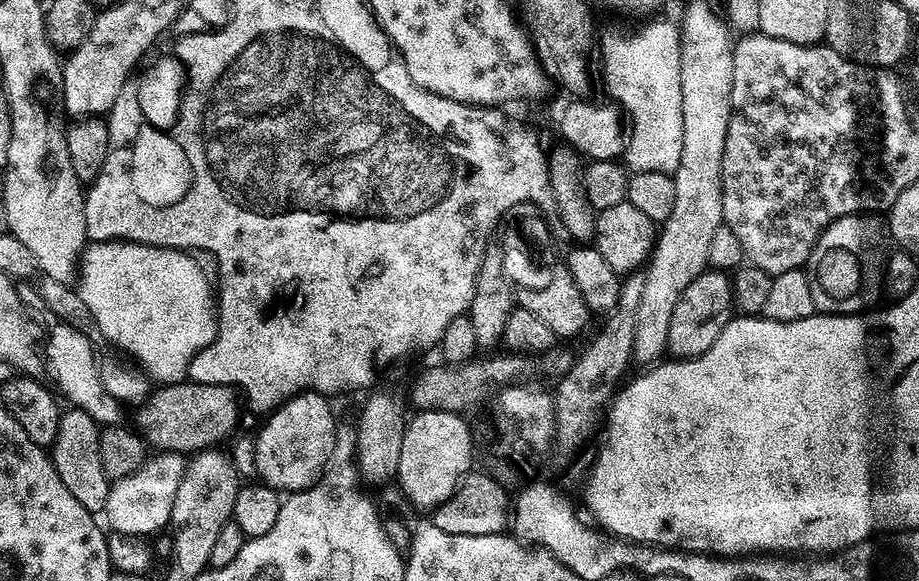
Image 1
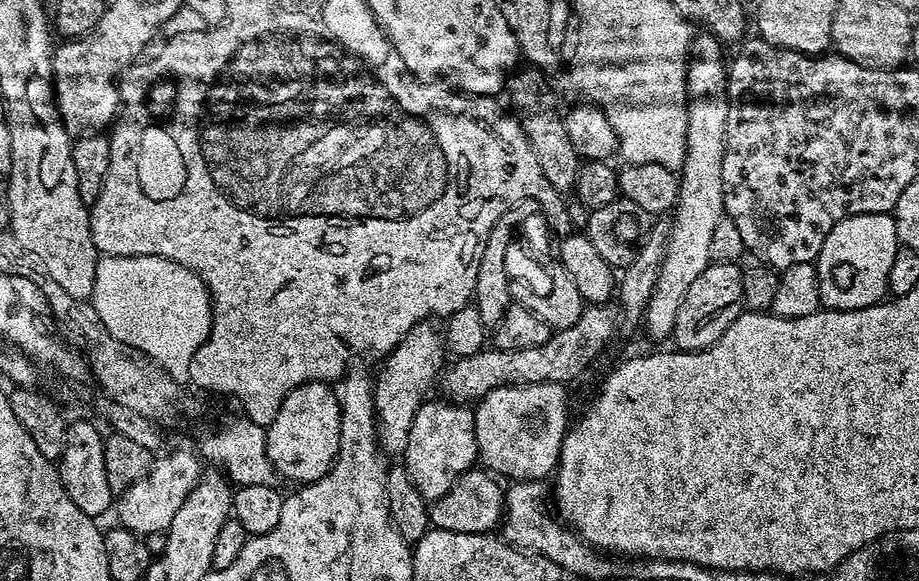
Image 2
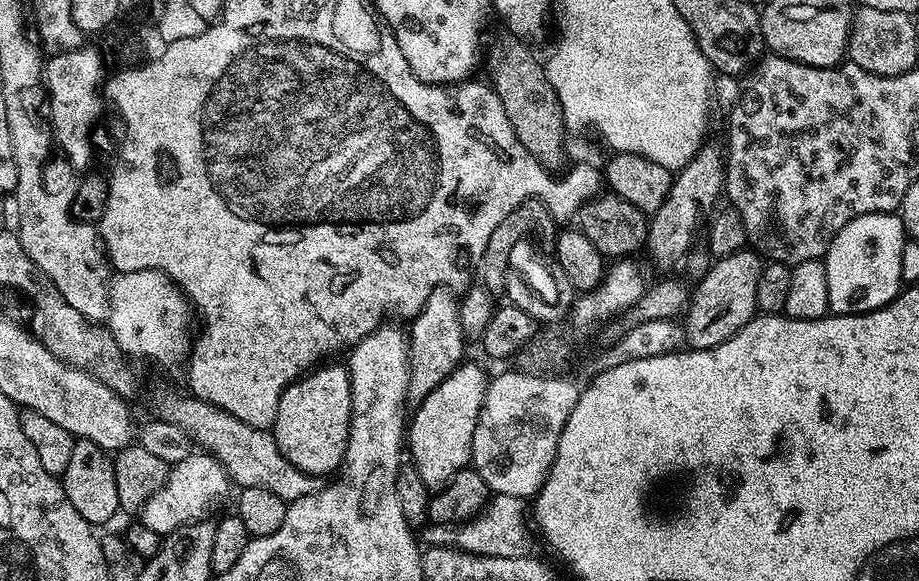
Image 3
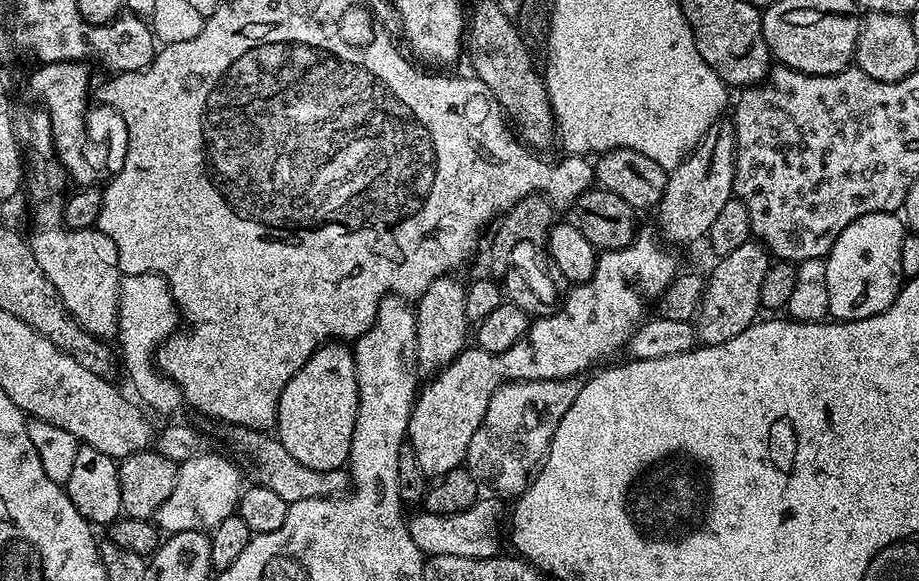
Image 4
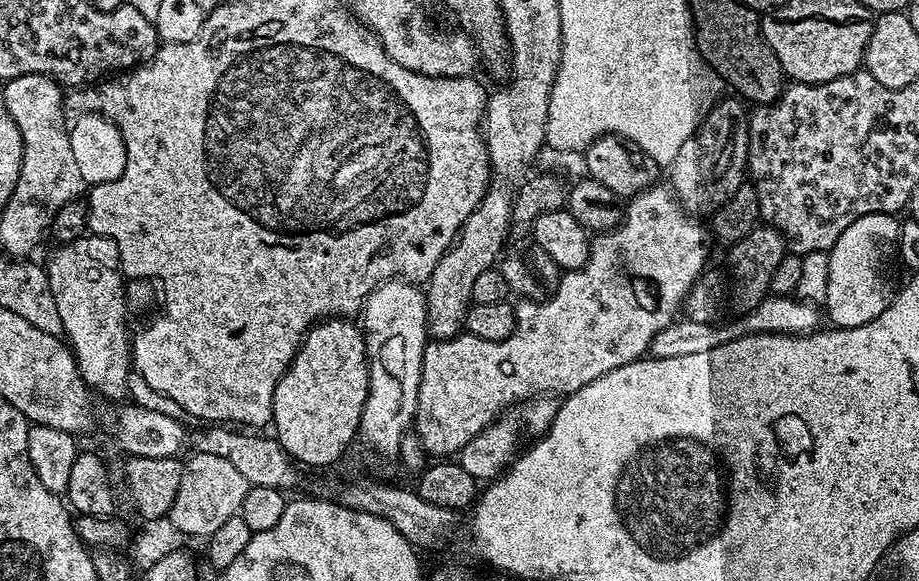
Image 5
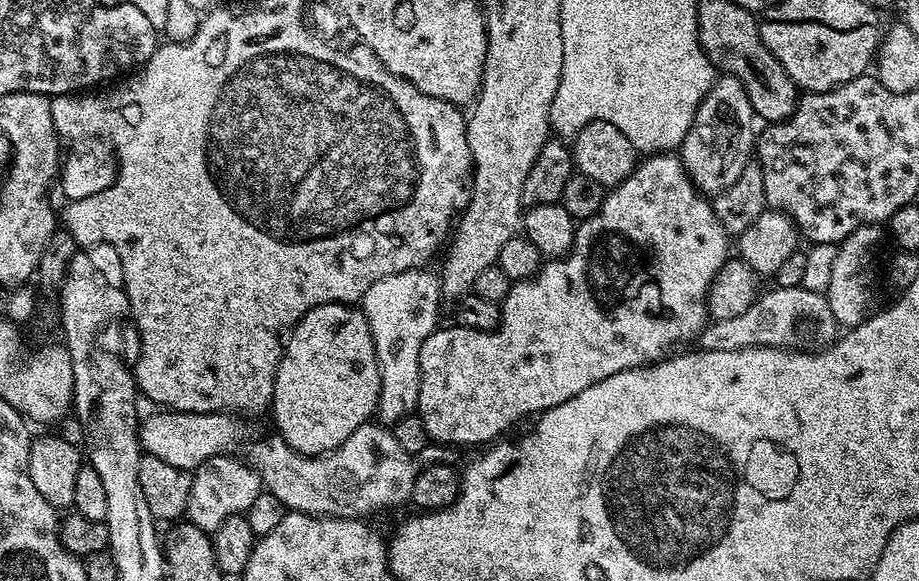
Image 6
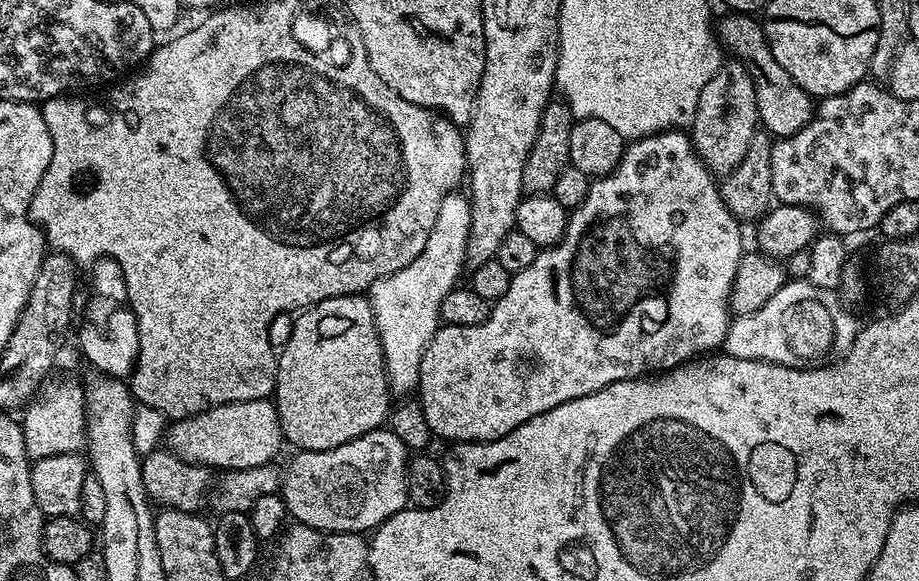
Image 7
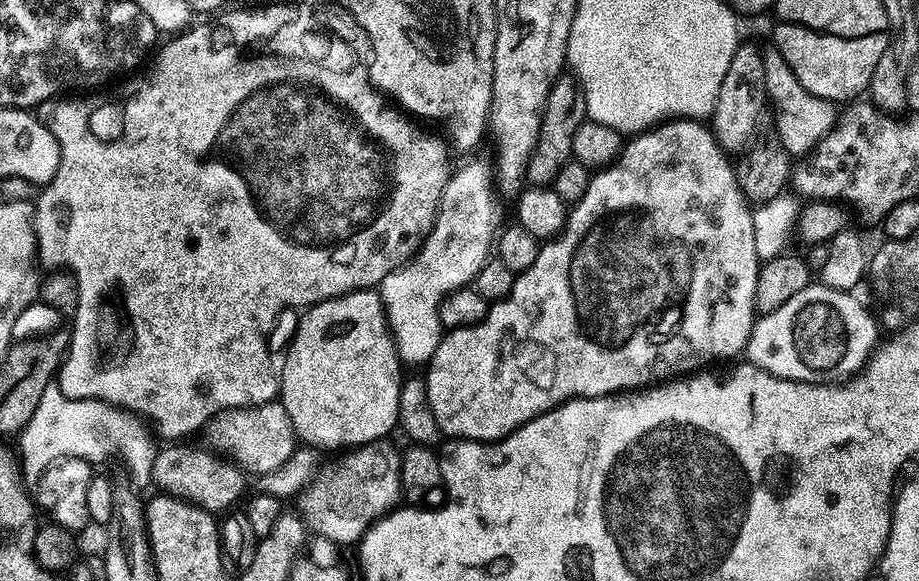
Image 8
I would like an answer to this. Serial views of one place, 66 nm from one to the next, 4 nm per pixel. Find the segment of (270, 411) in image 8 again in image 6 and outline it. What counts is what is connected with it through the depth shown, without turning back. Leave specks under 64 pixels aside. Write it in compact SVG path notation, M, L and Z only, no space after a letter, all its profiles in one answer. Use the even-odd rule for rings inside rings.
M156 410L153 416L143 417L138 428L141 449L154 458L162 458L162 462L170 462L170 466L178 466L185 470L195 470L207 459L215 456L226 456L235 453L239 444L247 445L248 428L239 415L231 412L173 412L171 410Z

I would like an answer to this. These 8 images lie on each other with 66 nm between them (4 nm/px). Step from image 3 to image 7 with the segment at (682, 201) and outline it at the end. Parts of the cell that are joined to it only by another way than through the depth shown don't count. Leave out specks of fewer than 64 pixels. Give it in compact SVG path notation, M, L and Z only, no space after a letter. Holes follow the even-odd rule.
M740 61L725 63L714 78L703 87L699 95L698 109L690 125L692 144L708 171L717 178L732 173L742 162L746 150L755 141L759 116L756 108L756 91L753 79Z

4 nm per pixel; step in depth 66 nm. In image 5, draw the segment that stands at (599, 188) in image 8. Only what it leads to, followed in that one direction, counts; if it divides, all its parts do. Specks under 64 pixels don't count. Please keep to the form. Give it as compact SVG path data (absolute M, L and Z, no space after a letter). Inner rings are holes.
M657 182L652 187L640 192L637 196L631 197L627 201L626 207L622 212L622 219L615 228L609 232L601 232L589 243L588 257L582 268L574 268L563 273L564 276L556 284L556 289L552 292L549 300L545 298L524 298L515 305L516 325L510 334L502 342L486 342L486 338L461 334L452 336L449 340L433 339L425 343L424 346L424 365L422 366L422 382L418 386L418 406L416 407L416 418L414 421L414 431L418 438L422 438L422 446L432 458L452 458L459 454L472 438L479 435L488 424L491 424L502 410L511 408L521 401L529 400L532 397L547 397L549 394L571 394L582 390L590 382L610 374L610 370L618 370L618 366L626 366L630 362L641 359L648 352L650 342L658 330L666 330L681 315L684 299L688 296L688 291L694 286L702 273L704 273L708 260L708 240L710 232L704 228L697 217L691 215L680 205L676 199L675 192L671 187L662 186L663 183Z

